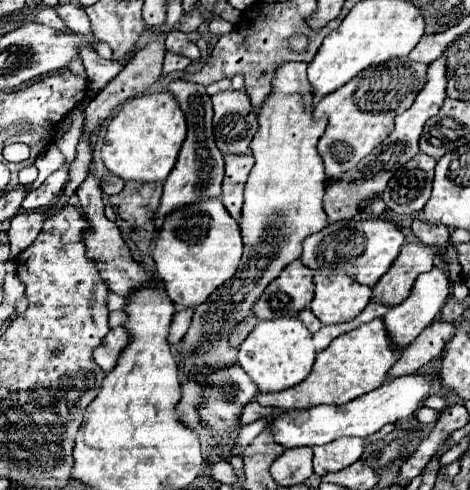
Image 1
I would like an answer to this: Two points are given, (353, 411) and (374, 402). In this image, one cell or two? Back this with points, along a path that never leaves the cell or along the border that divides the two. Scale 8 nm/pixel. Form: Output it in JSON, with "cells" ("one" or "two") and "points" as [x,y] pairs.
{"cells":"one","points":[[364,405]]}

